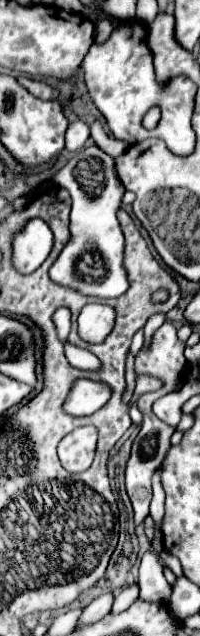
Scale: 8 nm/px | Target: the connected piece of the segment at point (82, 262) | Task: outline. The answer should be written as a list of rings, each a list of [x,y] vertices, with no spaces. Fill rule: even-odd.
[[[85,147],[75,153],[55,175],[53,181],[65,187],[73,199],[71,243],[61,251],[49,275],[55,283],[77,289],[83,295],[119,297],[127,291],[127,273],[123,269],[123,233],[117,221],[117,209],[125,193],[115,173],[115,161],[99,147]]]

